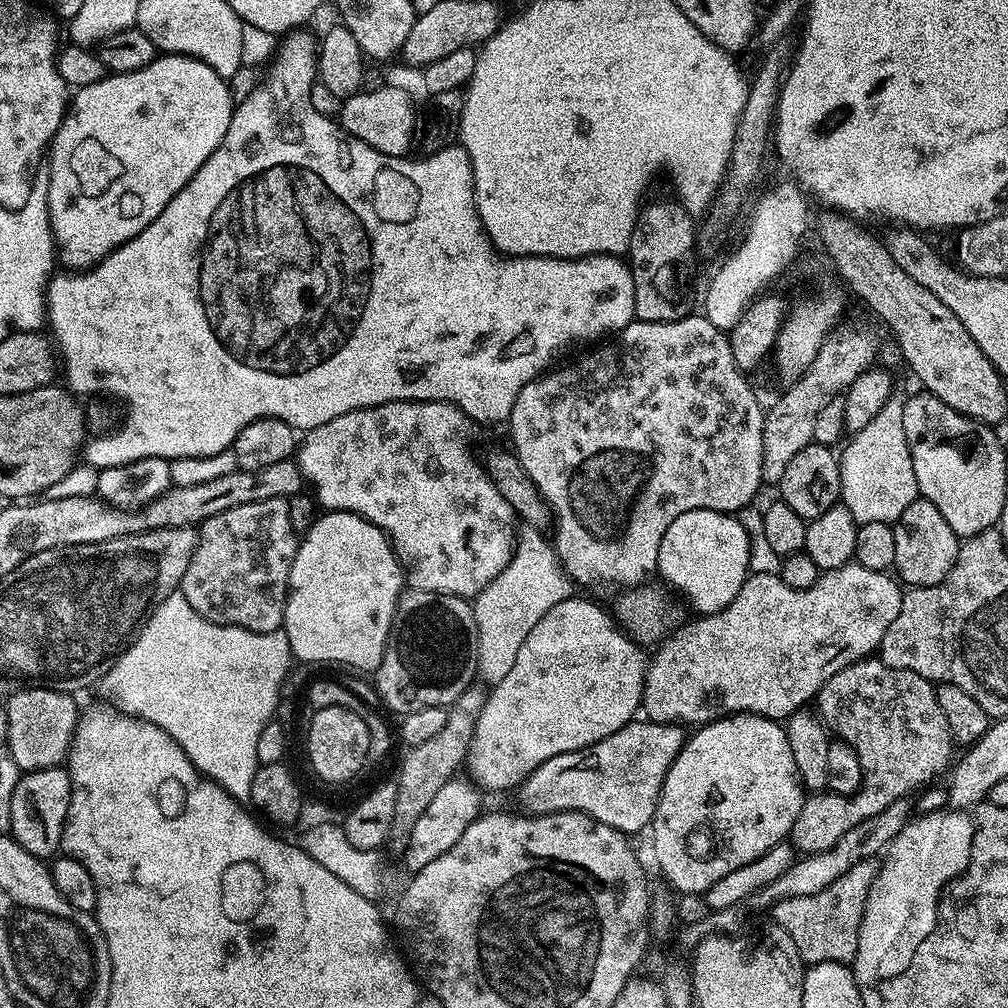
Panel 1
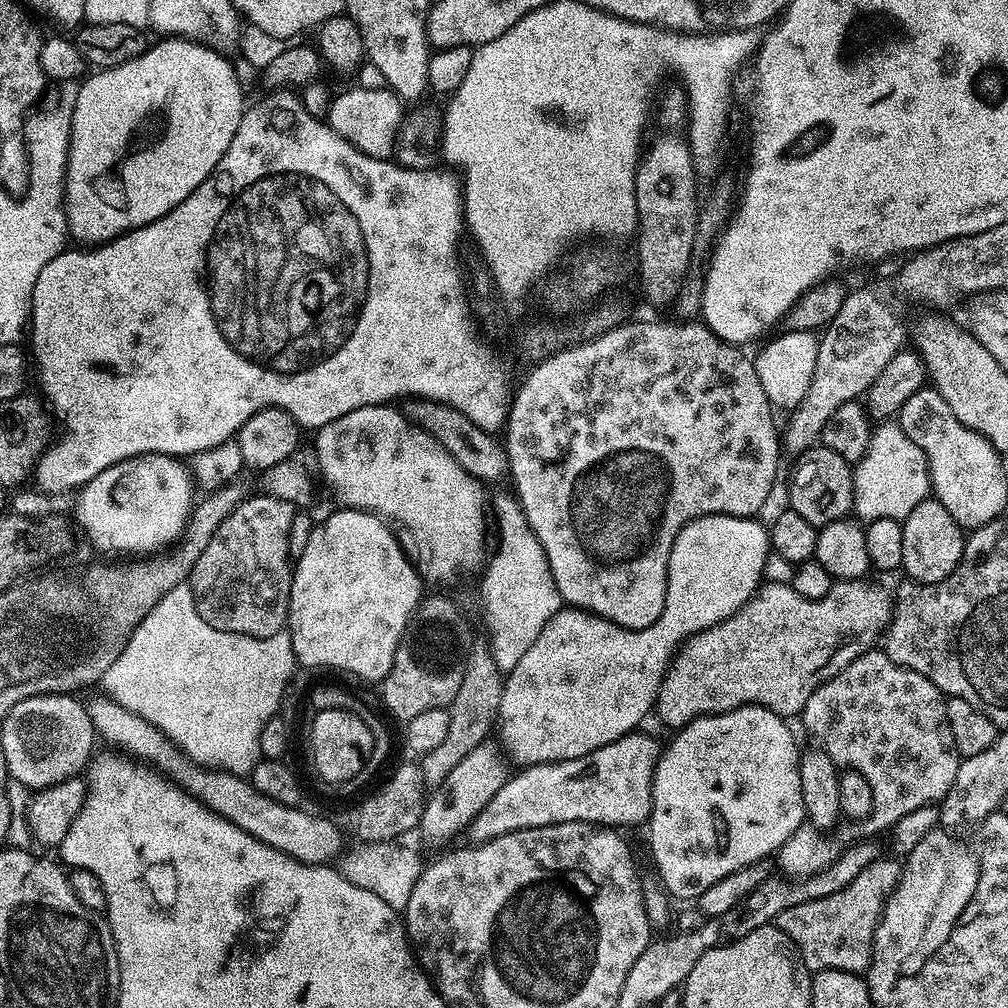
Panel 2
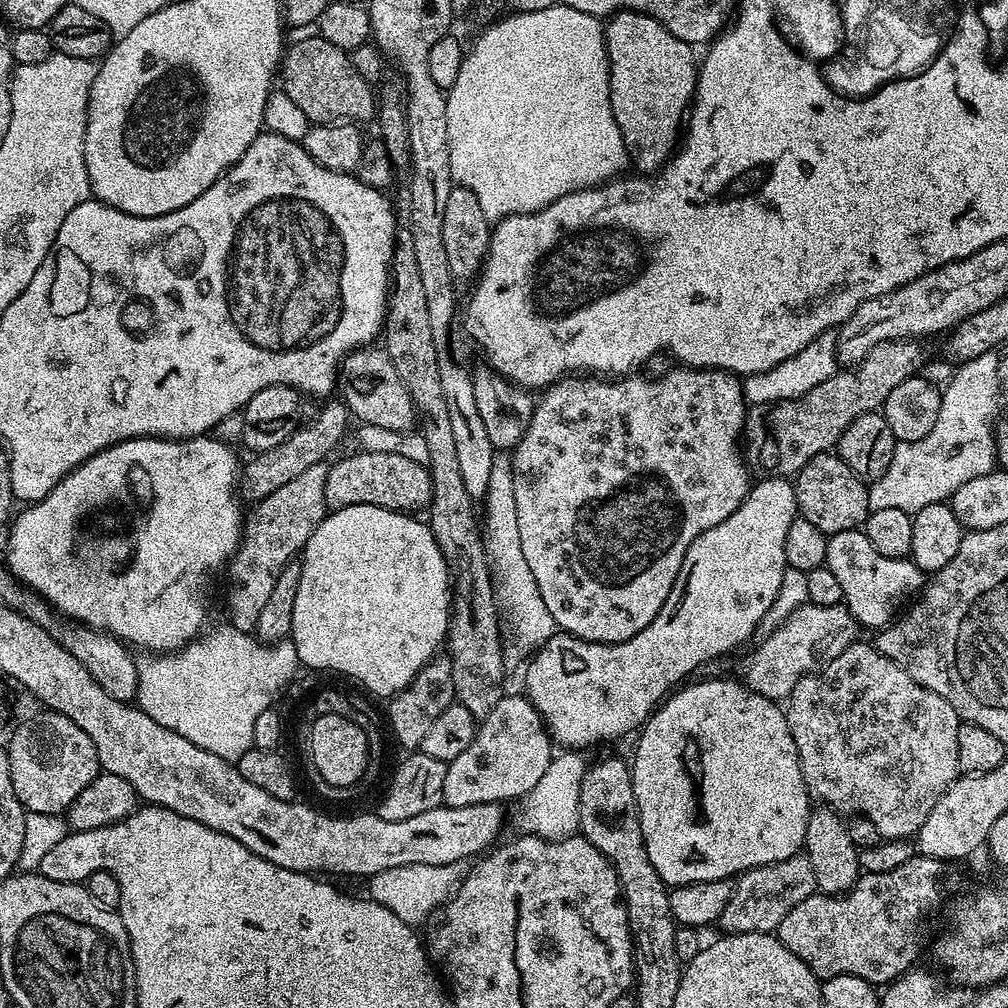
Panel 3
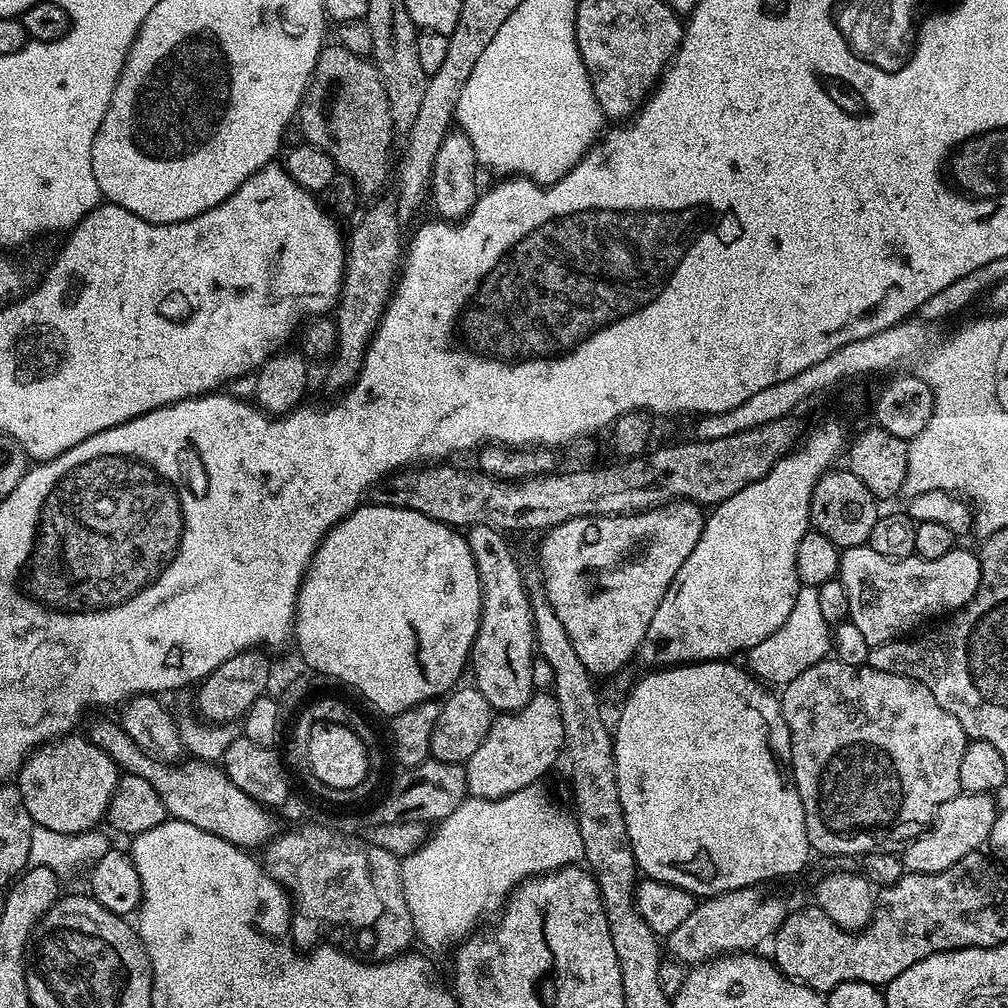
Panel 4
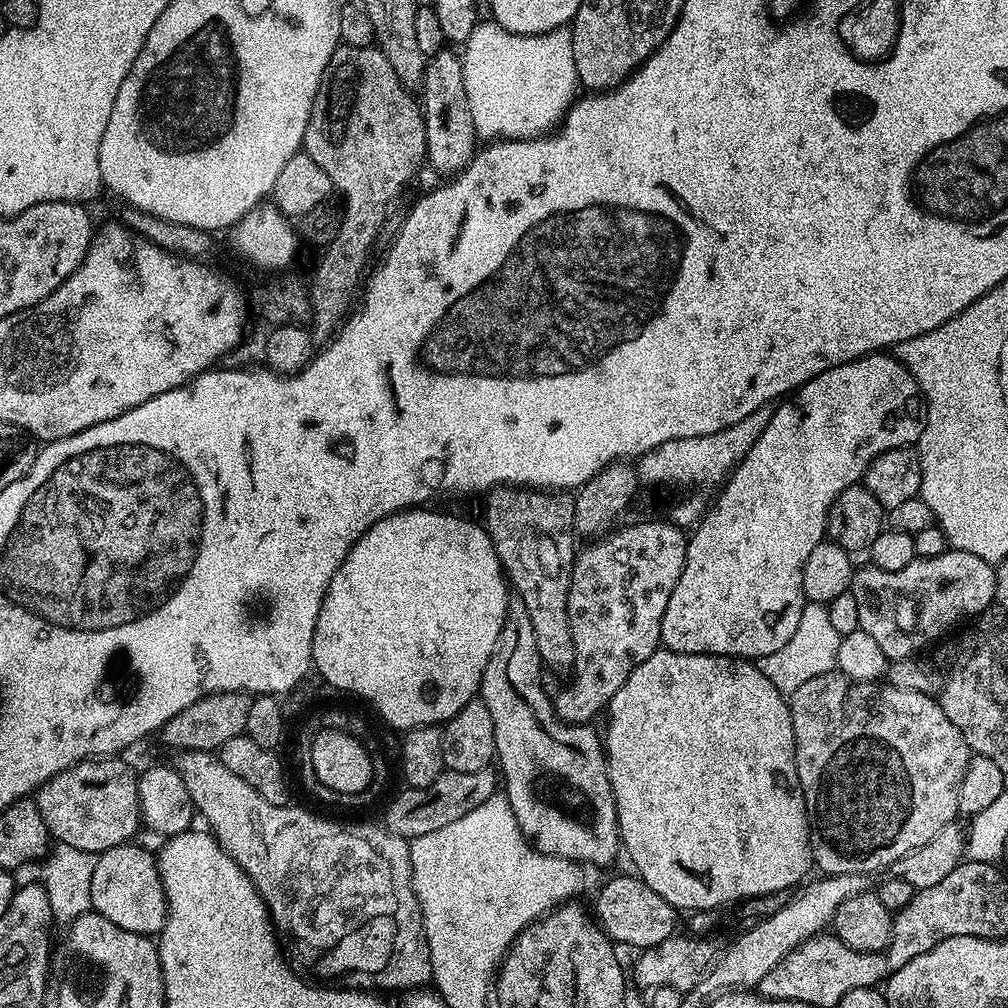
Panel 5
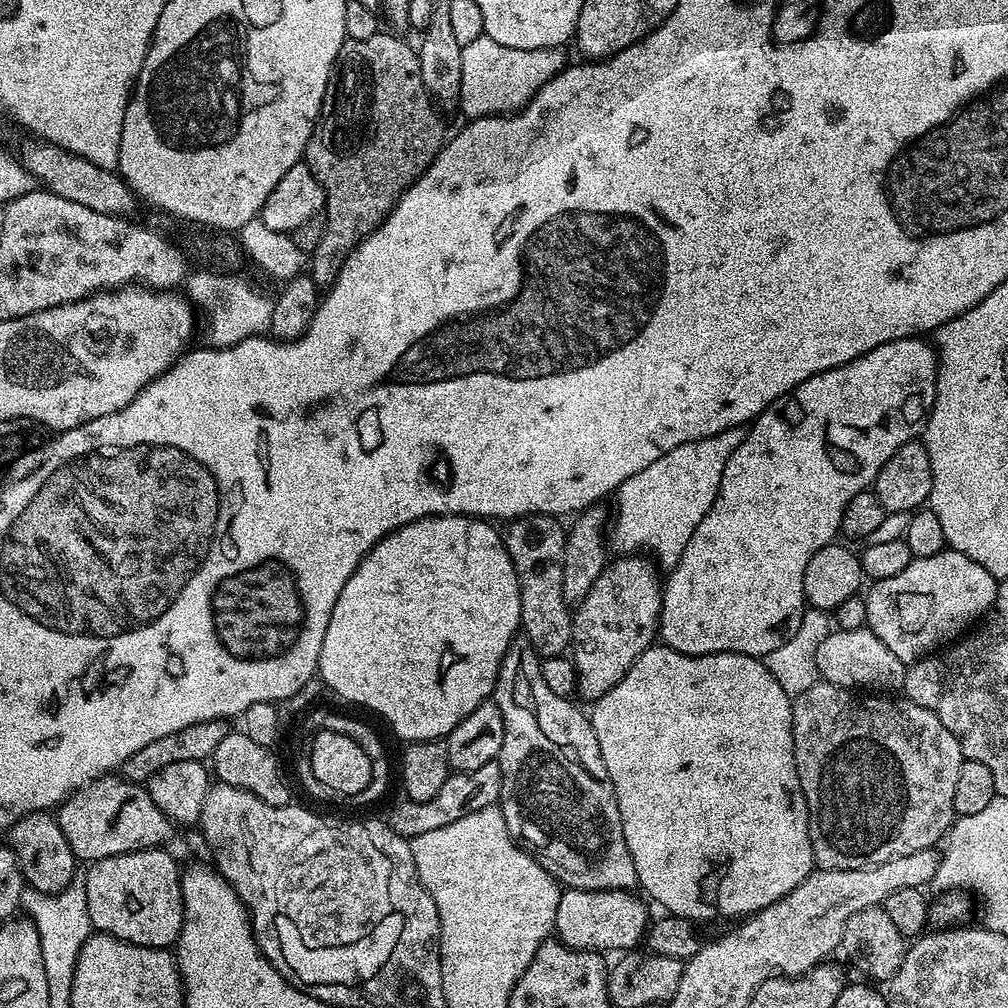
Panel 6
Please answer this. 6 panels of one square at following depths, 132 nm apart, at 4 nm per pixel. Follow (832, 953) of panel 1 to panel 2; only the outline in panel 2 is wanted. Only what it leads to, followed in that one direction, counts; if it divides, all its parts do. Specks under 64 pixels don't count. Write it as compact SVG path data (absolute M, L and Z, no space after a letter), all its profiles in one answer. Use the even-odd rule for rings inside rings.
M877 858L838 894L826 894L826 898L814 898L814 902L802 902L782 910L774 921L777 928L794 942L809 972L842 970L843 972L867 973L872 964L872 943L884 904L900 882L902 864L899 859Z

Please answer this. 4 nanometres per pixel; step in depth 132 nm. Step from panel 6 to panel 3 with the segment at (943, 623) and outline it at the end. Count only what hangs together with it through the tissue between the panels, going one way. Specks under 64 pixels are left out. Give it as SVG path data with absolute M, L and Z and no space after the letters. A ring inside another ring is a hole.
M860 528L831 533L824 562L842 585L844 604L861 629L879 630L888 627L905 607L904 599L912 595L915 597L926 584L925 573L920 571L913 560L885 558L878 554L878 550L874 550L870 543L870 538L866 538Z

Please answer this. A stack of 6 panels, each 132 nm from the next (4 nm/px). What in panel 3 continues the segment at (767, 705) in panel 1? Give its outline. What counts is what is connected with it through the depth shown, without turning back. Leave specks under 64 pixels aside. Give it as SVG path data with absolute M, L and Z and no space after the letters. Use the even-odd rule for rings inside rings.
M806 603L783 620L769 636L763 637L760 645L744 660L743 683L750 690L777 702L787 701L794 686L804 676L819 672L842 650L846 650L857 639L858 625L844 604L818 606Z

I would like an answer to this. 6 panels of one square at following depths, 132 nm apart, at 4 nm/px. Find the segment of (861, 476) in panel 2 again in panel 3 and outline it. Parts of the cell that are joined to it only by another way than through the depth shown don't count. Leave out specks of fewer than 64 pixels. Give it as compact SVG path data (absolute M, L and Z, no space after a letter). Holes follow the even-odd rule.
M995 351L987 352L959 365L953 371L956 373L940 397L940 413L934 422L934 430L930 430L926 438L897 443L886 474L868 484L869 509L906 510L914 513L922 510L922 506L947 501L954 490L962 486L962 482L970 482L970 478L978 478L997 467L994 425L997 423L996 415L1000 412L1000 360L996 355Z

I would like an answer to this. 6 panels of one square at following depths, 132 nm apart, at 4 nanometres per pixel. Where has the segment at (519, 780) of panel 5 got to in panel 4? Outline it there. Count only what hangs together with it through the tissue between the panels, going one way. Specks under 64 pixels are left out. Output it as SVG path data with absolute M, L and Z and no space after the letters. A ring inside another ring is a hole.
M476 524L467 529L470 554L474 554L476 569L480 575L480 625L476 640L472 644L470 657L470 676L474 679L474 687L480 691L482 698L490 702L497 713L516 712L526 706L534 693L532 682L532 661L536 642L536 627L532 624L532 597L524 582L524 572L508 545L509 537L499 528L490 525Z

